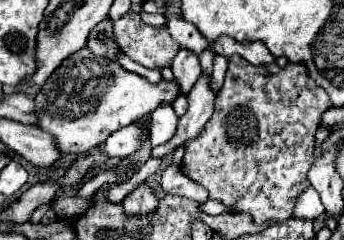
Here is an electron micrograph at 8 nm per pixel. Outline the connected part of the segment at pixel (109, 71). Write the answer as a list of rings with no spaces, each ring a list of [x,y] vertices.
[[[80,49],[72,53],[62,65],[50,75],[36,95],[38,127],[54,137],[54,143],[64,155],[82,155],[96,143],[102,143],[110,133],[118,131],[154,111],[158,103],[172,103],[178,95],[178,83],[164,81],[154,85],[148,79],[122,69],[118,63],[98,59],[90,51]]]

